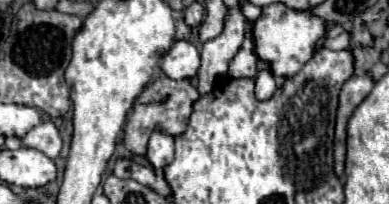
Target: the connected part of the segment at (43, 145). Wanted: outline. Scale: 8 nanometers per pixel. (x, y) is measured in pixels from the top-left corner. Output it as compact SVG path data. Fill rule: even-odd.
M42 121L22 141L26 147L38 149L44 155L48 155L50 159L56 159L62 151L62 137L60 137L58 127L52 121Z

